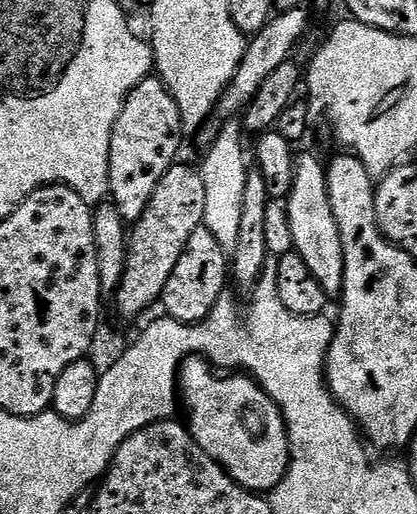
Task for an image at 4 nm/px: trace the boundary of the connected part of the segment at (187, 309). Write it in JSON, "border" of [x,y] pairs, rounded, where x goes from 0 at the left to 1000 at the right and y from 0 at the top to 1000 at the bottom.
{"border":[[[489,438],[453,459],[453,475],[424,510],[424,521],[415,525],[415,537],[405,541],[405,553],[396,556],[396,568],[386,582],[398,617],[422,619],[427,626],[475,630],[499,619],[506,601],[520,591],[525,580],[537,578],[549,549],[549,494],[530,482],[520,461],[494,446]]]}

